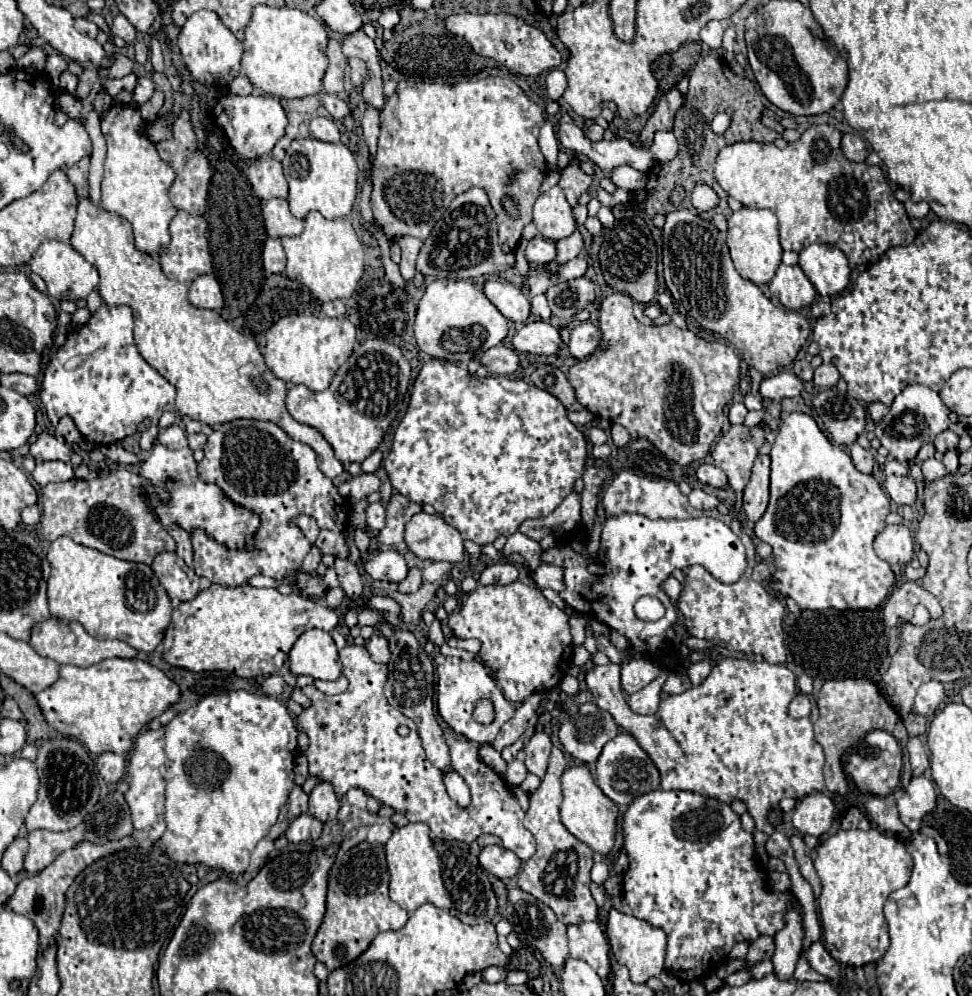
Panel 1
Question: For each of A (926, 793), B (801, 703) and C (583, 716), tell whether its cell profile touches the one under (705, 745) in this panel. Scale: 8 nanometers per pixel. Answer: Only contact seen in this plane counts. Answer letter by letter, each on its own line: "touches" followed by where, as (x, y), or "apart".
A: apart
B: touches (790, 714)
C: touches (609, 714)

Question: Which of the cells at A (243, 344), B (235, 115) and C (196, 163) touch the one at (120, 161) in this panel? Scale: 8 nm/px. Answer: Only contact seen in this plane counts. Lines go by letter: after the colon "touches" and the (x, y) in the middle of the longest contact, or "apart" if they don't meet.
A: touches (132, 231)
B: apart
C: touches (175, 175)

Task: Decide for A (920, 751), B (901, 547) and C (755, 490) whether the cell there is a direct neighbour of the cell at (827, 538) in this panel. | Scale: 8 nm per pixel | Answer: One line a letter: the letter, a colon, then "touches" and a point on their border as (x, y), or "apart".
A: apart
B: touches (874, 548)
C: touches (769, 490)

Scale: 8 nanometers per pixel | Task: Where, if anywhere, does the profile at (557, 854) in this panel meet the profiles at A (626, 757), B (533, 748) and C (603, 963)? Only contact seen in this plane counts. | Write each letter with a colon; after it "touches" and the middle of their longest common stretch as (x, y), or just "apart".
A: apart
B: touches (547, 763)
C: touches (581, 923)

